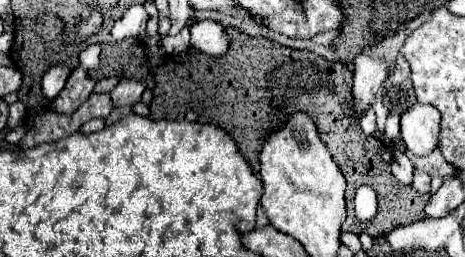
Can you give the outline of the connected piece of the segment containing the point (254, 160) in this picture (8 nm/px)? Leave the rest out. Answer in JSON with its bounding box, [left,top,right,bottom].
[150,27,431,237]

